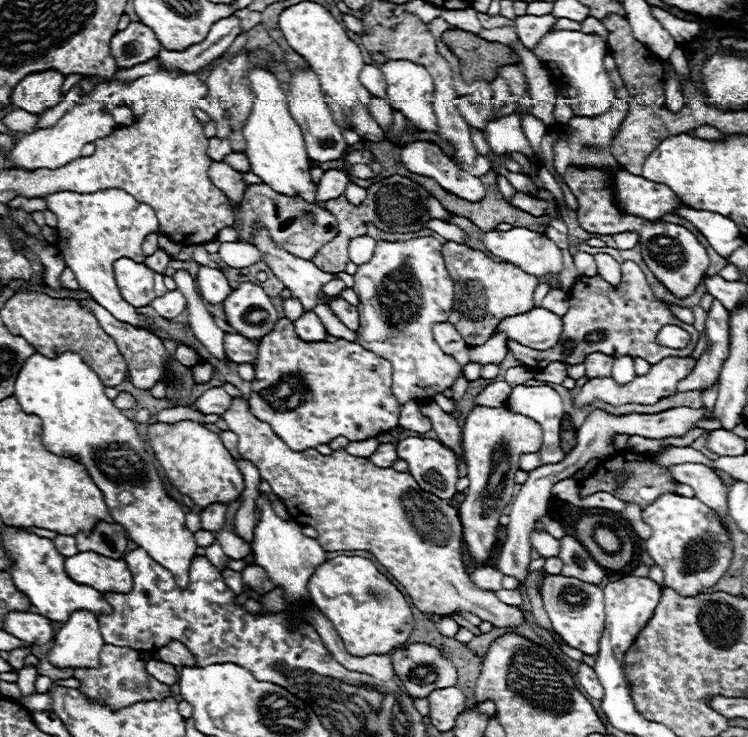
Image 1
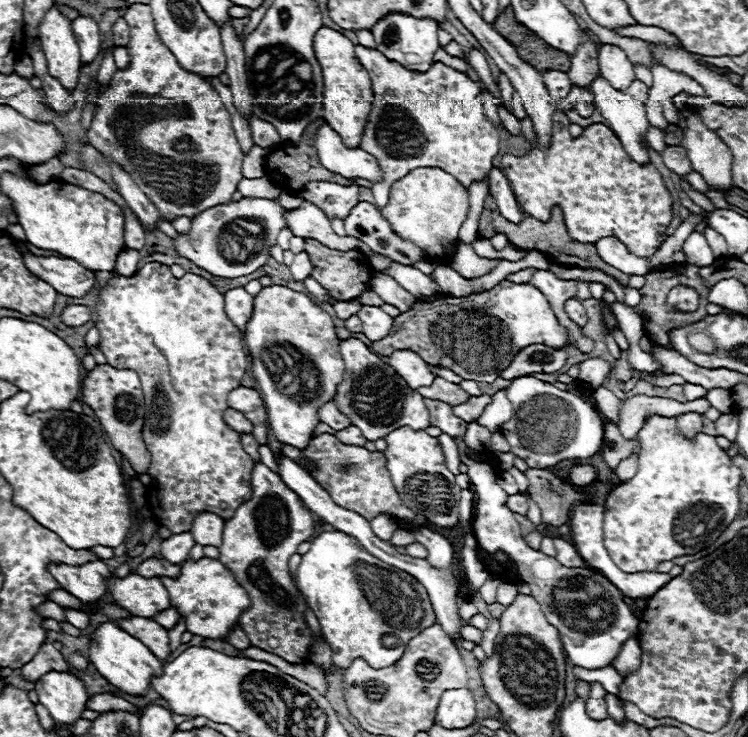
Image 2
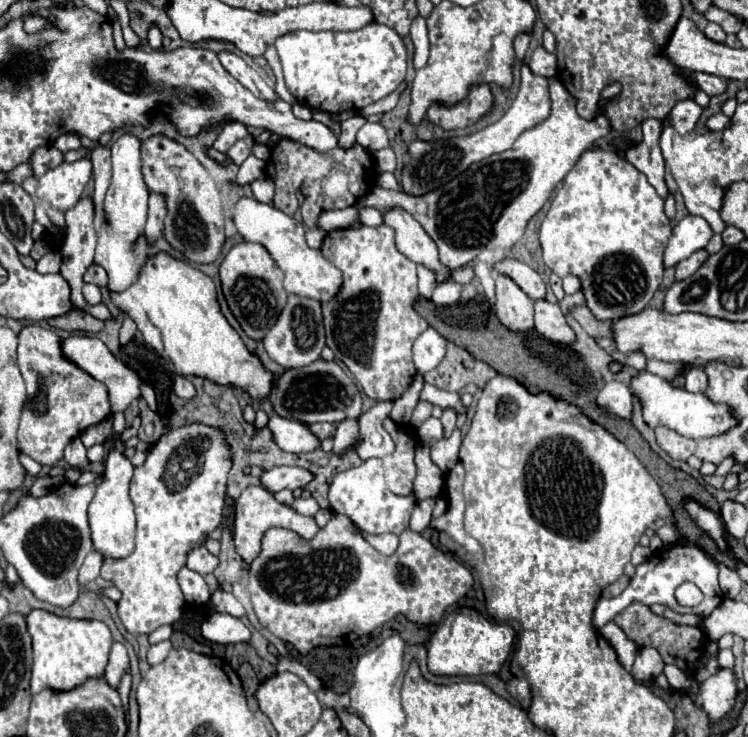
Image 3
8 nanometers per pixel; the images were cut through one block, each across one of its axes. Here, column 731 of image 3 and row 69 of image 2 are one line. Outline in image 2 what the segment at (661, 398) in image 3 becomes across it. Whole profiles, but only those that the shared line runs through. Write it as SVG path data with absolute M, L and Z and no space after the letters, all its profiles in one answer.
M388 14L372 30L374 40L378 44L378 52L382 52L388 60L394 60L404 68L416 72L426 72L434 64L434 54L440 48L436 32L438 32L438 24L434 20L416 20L404 14Z

